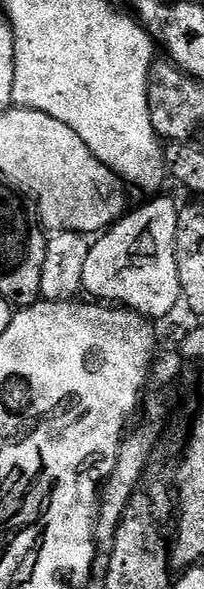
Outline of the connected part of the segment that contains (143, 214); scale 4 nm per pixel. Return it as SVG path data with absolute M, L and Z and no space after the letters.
M151 197L139 210L131 209L91 245L82 281L83 291L91 299L121 304L151 320L172 313L178 302L180 306L183 296L180 272L176 268L176 224L180 206L162 197Z

